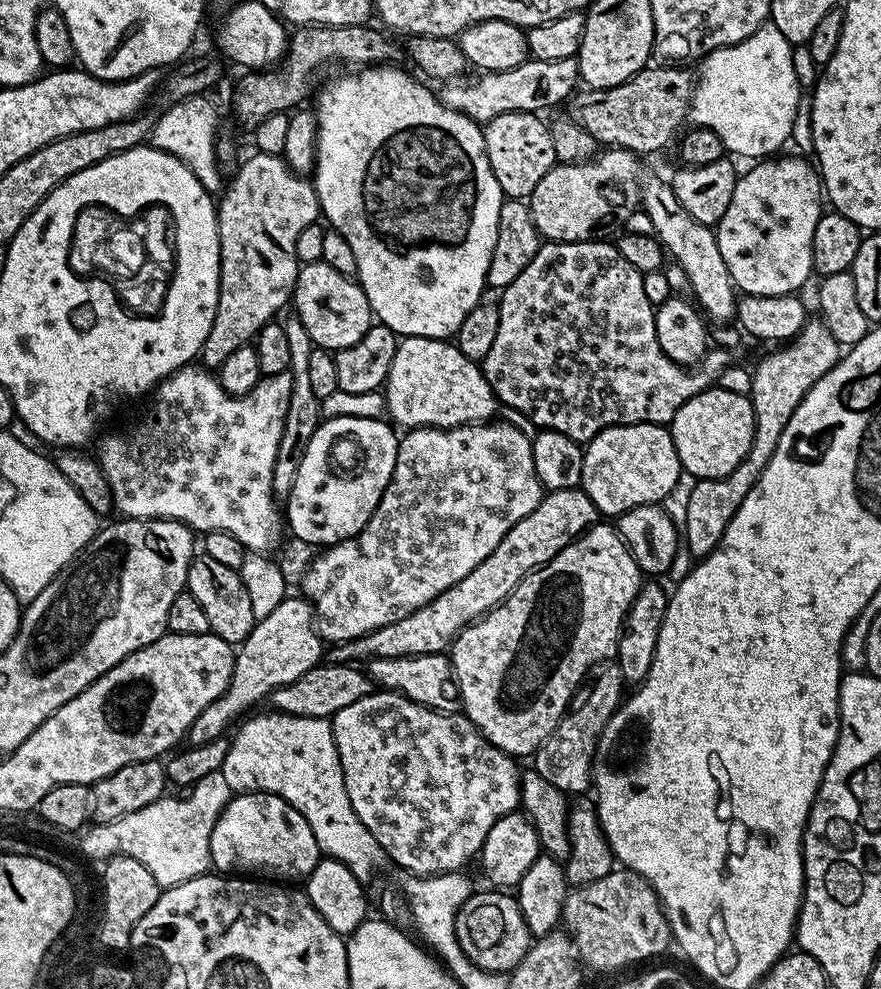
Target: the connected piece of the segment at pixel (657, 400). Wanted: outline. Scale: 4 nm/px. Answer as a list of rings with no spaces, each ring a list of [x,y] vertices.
[[[593,238],[590,240],[579,240],[578,242],[570,242],[569,244],[561,244],[559,242],[544,242],[541,243],[540,249],[534,254],[534,258],[530,262],[530,266],[526,266],[526,270],[522,270],[522,274],[518,274],[518,278],[514,278],[514,282],[510,282],[508,288],[503,289],[499,293],[500,300],[498,299],[498,307],[500,310],[500,321],[498,322],[498,334],[494,337],[494,346],[490,346],[490,354],[486,354],[486,358],[482,362],[484,370],[484,377],[490,382],[493,392],[496,393],[499,403],[501,405],[509,404],[516,412],[521,412],[524,416],[529,416],[537,425],[535,426],[540,430],[547,430],[550,432],[561,432],[570,438],[587,442],[593,440],[601,430],[604,428],[613,428],[616,424],[658,424],[661,426],[671,425],[674,414],[686,402],[690,402],[690,398],[694,398],[699,392],[704,392],[706,389],[713,387],[719,381],[720,374],[724,368],[729,367],[733,363],[733,353],[729,349],[712,346],[704,353],[700,363],[695,366],[685,366],[682,364],[674,363],[669,356],[662,350],[662,346],[658,346],[658,334],[656,333],[656,313],[654,305],[647,300],[644,296],[644,277],[641,272],[634,266],[630,266],[630,262],[626,262],[626,258],[622,258],[619,247],[615,243],[604,244],[608,242],[601,242],[599,239]]]

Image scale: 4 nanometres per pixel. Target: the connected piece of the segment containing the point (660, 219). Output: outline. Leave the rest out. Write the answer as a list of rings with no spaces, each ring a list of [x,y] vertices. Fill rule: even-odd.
[[[652,176],[643,181],[640,190],[640,204],[643,211],[650,216],[653,223],[654,235],[660,241],[663,251],[672,255],[671,259],[678,264],[682,270],[686,272],[691,287],[691,295],[709,317],[713,316],[716,322],[728,322],[736,315],[736,302],[738,299],[738,289],[732,282],[732,275],[726,266],[726,262],[722,258],[722,250],[718,250],[718,242],[716,241],[716,233],[709,225],[698,222],[694,218],[690,218],[690,214],[686,214],[686,210],[682,206],[682,202],[678,202],[675,187],[671,183],[668,184],[658,177]]]

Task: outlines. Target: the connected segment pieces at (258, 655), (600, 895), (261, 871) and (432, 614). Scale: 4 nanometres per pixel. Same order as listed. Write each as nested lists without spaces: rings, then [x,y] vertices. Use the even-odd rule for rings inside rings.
[[[289,595],[274,607],[268,617],[255,621],[252,633],[239,645],[235,653],[236,664],[232,668],[232,681],[222,696],[198,714],[190,729],[191,743],[198,745],[221,739],[224,731],[245,715],[243,712],[247,708],[259,700],[267,701],[274,690],[302,678],[302,674],[321,663],[320,644],[322,637],[316,631],[311,603],[303,595]]]
[[[623,866],[602,878],[573,887],[565,898],[562,924],[572,938],[577,957],[587,967],[589,964],[600,972],[612,972],[648,960],[666,951],[668,940],[670,944],[673,939],[658,894],[646,878]]]
[[[246,791],[233,795],[220,811],[210,834],[211,867],[220,874],[248,878],[255,874],[269,882],[300,882],[322,859],[310,823],[274,793]]]
[[[583,488],[548,492],[540,505],[526,514],[526,518],[519,520],[508,531],[506,538],[498,542],[493,552],[478,566],[474,566],[470,574],[466,574],[466,578],[438,594],[438,598],[426,606],[414,610],[414,614],[406,614],[406,618],[398,618],[398,622],[390,622],[390,626],[382,626],[364,636],[337,643],[331,659],[336,662],[368,662],[373,657],[402,658],[447,653],[463,628],[502,604],[529,572],[535,572],[543,564],[550,563],[567,544],[591,528],[597,520],[594,502],[590,502]]]

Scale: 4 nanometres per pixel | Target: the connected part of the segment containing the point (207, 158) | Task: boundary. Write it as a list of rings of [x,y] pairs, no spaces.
[[[207,95],[187,96],[185,100],[177,100],[167,105],[168,109],[153,123],[150,133],[151,147],[162,150],[174,158],[181,160],[185,166],[202,182],[202,186],[210,194],[221,191],[220,171],[222,165],[216,159],[216,108],[208,101]]]

